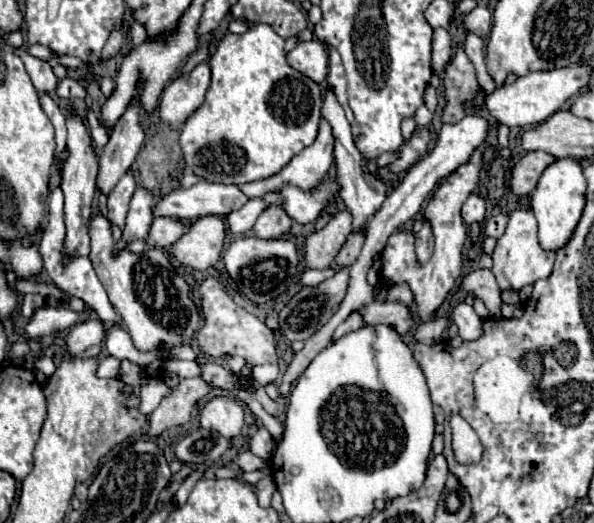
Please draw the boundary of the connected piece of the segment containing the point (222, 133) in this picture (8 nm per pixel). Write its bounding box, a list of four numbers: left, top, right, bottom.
[180,25,322,183]

